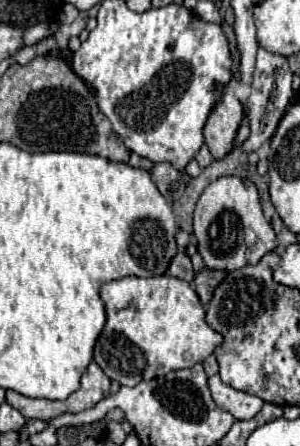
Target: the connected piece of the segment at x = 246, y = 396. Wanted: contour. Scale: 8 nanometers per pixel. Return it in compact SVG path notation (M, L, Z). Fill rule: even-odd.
M214 375L208 379L208 387L212 391L212 397L216 405L228 413L234 415L234 419L252 419L264 405L264 401L256 395L232 389L230 385L224 385L220 375Z

